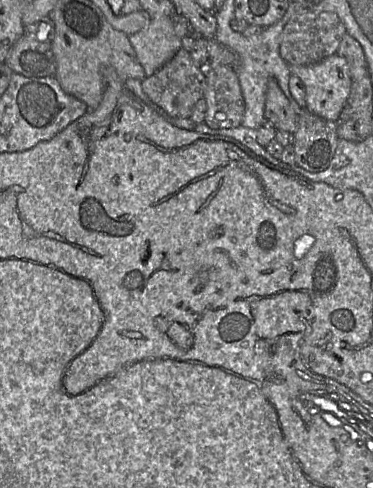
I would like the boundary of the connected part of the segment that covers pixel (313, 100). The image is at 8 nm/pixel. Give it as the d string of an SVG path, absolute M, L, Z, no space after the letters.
M333 54L323 60L305 66L289 65L290 73L297 76L305 87L305 108L314 115L328 121L336 121L349 97L352 78L347 60Z

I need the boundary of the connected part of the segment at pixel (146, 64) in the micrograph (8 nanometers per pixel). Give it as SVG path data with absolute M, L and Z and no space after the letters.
M170 16L148 18L145 27L128 38L147 77L181 48L181 41L174 33L173 18Z

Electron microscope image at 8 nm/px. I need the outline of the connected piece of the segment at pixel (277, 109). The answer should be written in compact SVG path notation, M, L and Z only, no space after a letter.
M270 78L267 82L264 116L276 130L294 133L297 129L297 114L291 108L275 78Z

